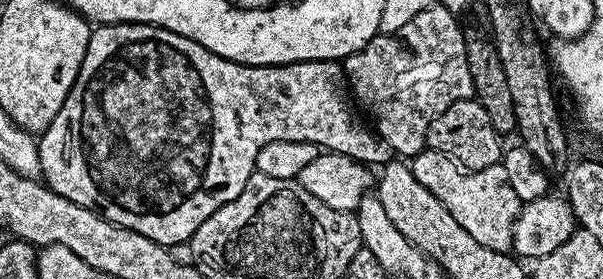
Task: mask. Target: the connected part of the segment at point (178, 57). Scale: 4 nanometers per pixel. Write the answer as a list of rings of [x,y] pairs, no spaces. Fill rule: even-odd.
[[[104,23],[92,30],[89,45],[85,49],[85,61],[77,73],[73,89],[69,89],[69,97],[65,97],[65,105],[61,105],[61,113],[57,113],[47,130],[38,136],[39,166],[46,186],[61,197],[90,211],[98,211],[109,222],[133,233],[141,233],[141,237],[149,237],[149,241],[157,241],[170,249],[178,243],[190,241],[193,233],[197,233],[197,229],[213,212],[233,201],[233,197],[245,189],[245,181],[249,181],[249,177],[256,172],[257,153],[273,141],[305,141],[317,145],[324,152],[335,151],[364,165],[386,165],[392,162],[393,152],[389,144],[379,138],[366,122],[363,124],[355,116],[354,110],[356,108],[349,94],[347,77],[343,74],[343,64],[334,59],[310,59],[304,63],[284,63],[273,67],[248,67],[245,63],[234,63],[205,49],[205,45],[197,45],[197,41],[189,41],[189,37],[181,37],[164,27],[154,27],[152,23]]]

